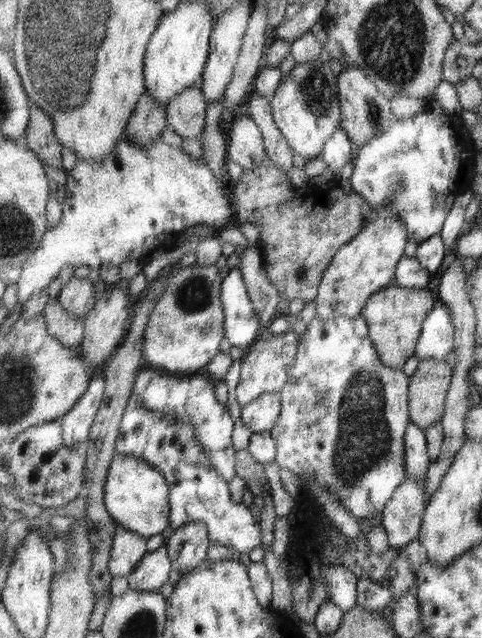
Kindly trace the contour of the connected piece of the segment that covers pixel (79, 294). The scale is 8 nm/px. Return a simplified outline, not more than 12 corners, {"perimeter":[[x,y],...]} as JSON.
{"perimeter":[[72,277],[62,286],[60,305],[85,318],[100,294],[87,278]]}

